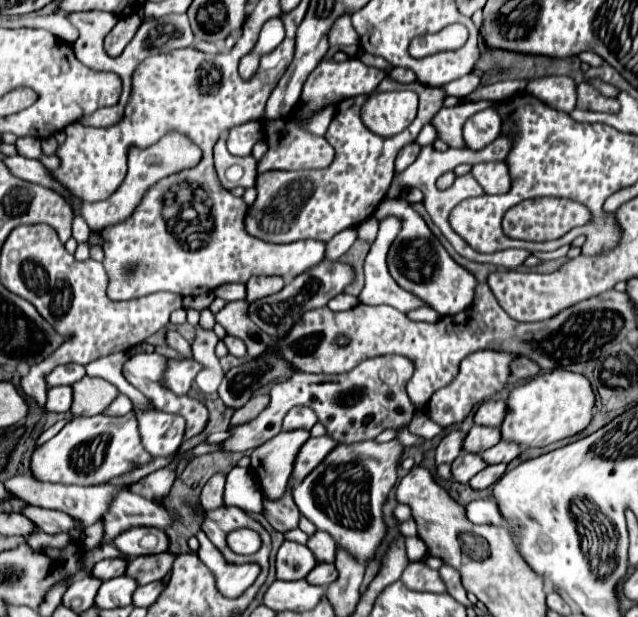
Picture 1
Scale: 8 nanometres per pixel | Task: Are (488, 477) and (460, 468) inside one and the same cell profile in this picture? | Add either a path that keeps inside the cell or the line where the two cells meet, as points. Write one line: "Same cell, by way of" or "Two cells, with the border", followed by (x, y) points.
Two cells, with the border (468, 483), (474, 476), (476, 476), (476, 474), (479, 474), (486, 466), (489, 465)

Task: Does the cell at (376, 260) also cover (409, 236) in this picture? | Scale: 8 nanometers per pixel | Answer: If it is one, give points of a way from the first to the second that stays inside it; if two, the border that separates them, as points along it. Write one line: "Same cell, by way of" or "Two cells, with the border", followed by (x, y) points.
Two cells, with the border (379, 221), (391, 215), (402, 221), (402, 229), (398, 237), (392, 242), (387, 255), (387, 267), (396, 284), (404, 289)

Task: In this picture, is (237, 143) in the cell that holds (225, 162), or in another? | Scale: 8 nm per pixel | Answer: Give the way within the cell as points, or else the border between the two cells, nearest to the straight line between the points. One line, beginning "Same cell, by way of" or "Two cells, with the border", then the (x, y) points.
Two cells, with the border (226, 136), (227, 147), (230, 151), (230, 154), (239, 157), (246, 157), (251, 155)

